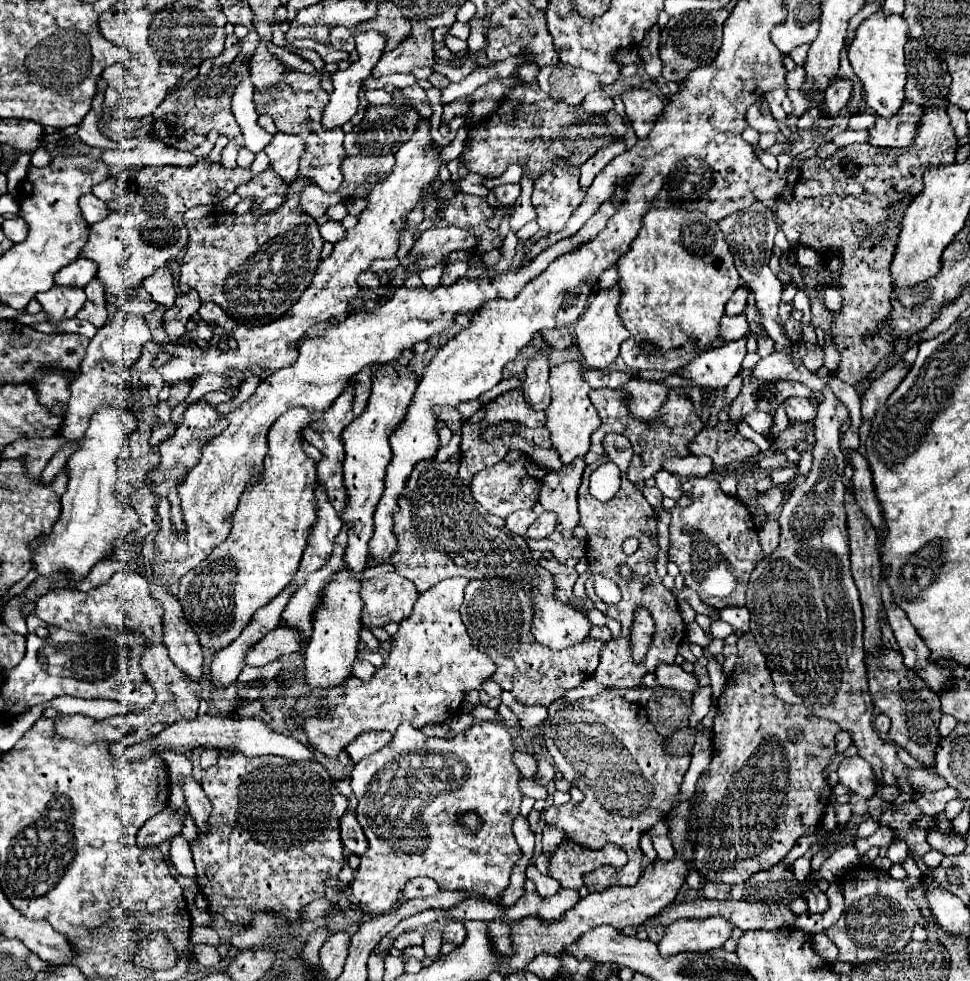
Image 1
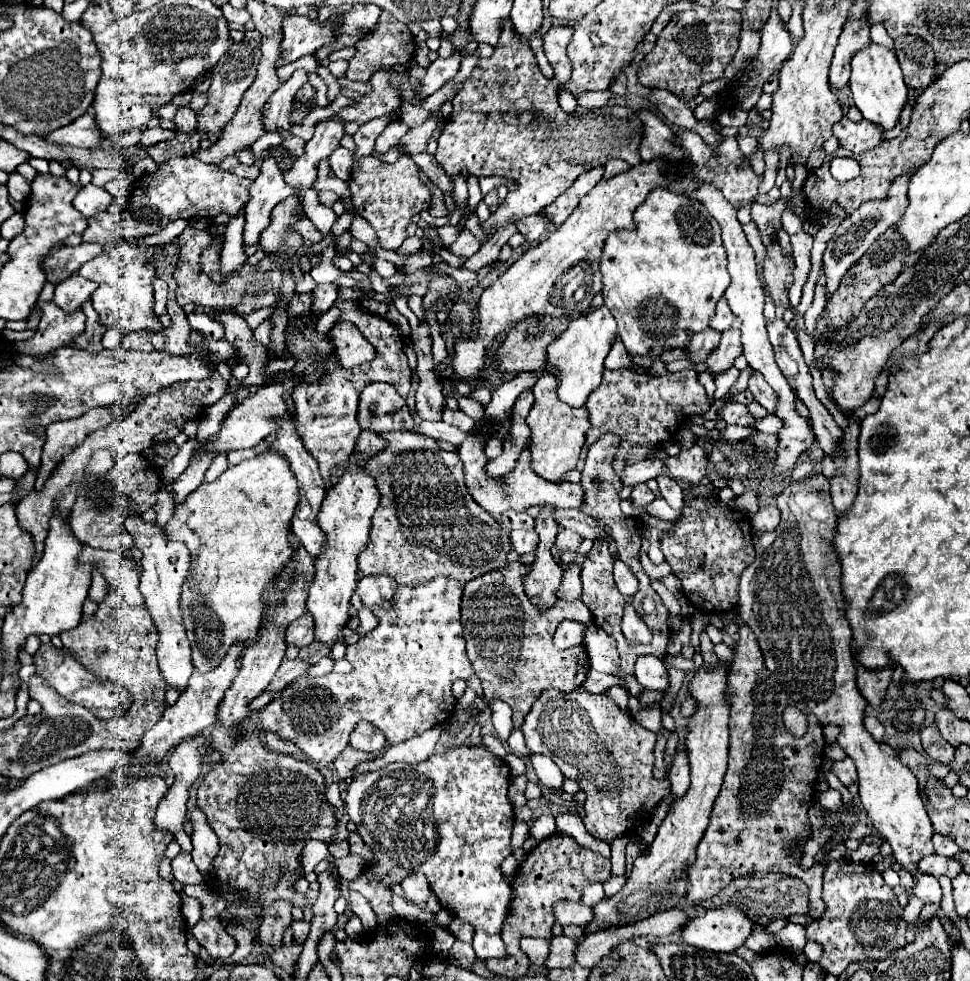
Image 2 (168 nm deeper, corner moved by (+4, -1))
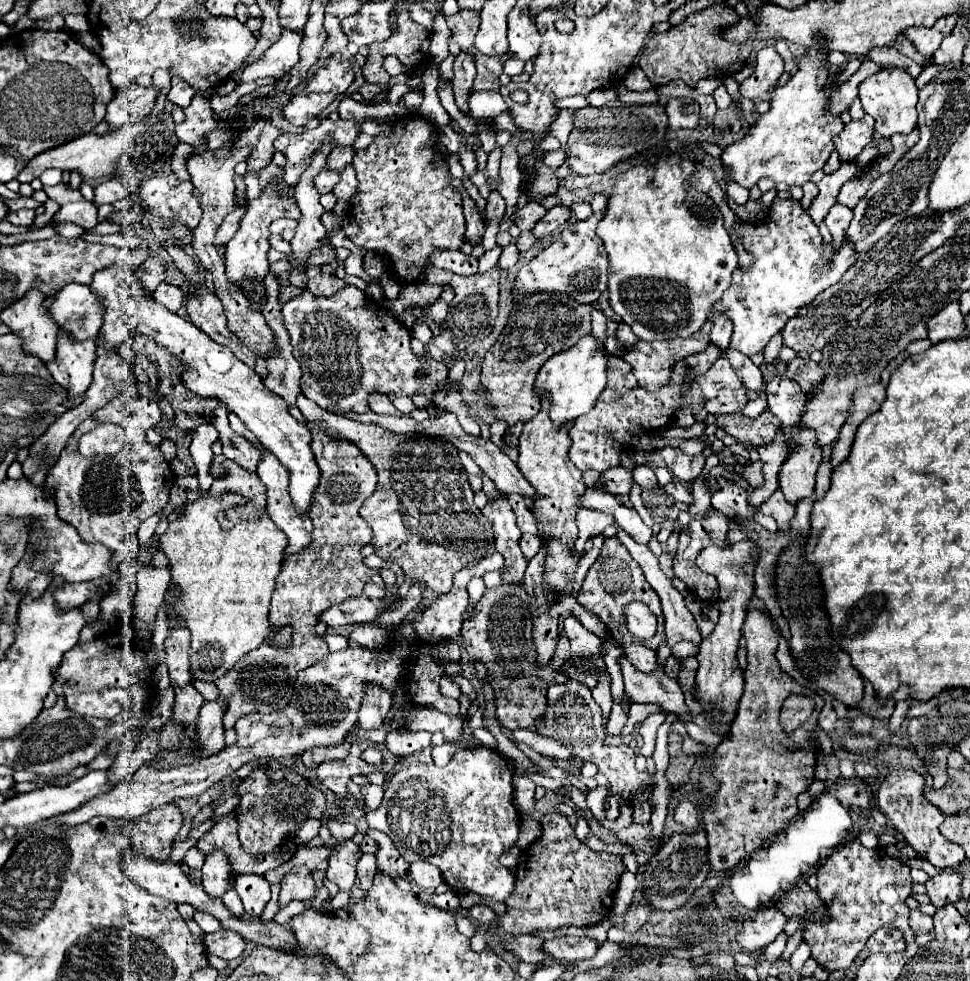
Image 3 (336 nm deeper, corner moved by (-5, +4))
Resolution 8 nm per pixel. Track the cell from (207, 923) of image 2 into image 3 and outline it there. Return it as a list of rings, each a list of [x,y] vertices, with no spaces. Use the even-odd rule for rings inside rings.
[[[219,930],[205,936],[205,946],[209,954],[215,954],[223,960],[233,960],[243,954],[245,940],[233,930]]]

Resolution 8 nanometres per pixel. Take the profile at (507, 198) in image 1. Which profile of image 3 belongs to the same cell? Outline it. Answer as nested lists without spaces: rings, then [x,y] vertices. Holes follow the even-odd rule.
[[[493,190],[487,198],[487,218],[501,218],[505,212],[505,200],[501,198],[501,194],[497,190]]]

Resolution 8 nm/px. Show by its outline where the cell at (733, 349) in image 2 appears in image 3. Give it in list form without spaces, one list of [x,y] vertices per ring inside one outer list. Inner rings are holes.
[[[777,196],[767,220],[757,224],[743,222],[737,232],[741,232],[745,250],[755,256],[755,264],[751,272],[741,268],[733,272],[733,282],[713,306],[713,314],[725,312],[733,320],[729,348],[751,356],[755,352],[763,352],[767,342],[783,330],[789,318],[797,316],[801,306],[809,304],[817,294],[841,280],[855,262],[855,252],[847,242],[841,244],[837,254],[833,254],[833,246],[823,246],[819,228],[795,198],[785,200]]]

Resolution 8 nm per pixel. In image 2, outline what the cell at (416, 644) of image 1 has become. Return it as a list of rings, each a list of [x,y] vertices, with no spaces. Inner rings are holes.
[[[434,577],[432,581],[416,587],[400,585],[390,609],[372,609],[378,619],[376,629],[364,635],[358,643],[346,647],[346,659],[352,663],[350,673],[298,677],[292,685],[288,685],[288,689],[280,691],[274,701],[256,711],[256,717],[244,721],[244,725],[240,725],[236,733],[248,733],[254,723],[260,733],[276,733],[282,741],[290,741],[298,749],[302,749],[316,767],[326,767],[344,751],[344,747],[348,745],[348,737],[360,719],[376,725],[384,733],[386,741],[392,745],[416,737],[436,725],[442,725],[442,721],[452,715],[456,703],[450,689],[452,683],[456,679],[468,681],[470,675],[474,675],[474,669],[466,657],[466,643],[460,625],[462,591],[464,585],[450,577]]]

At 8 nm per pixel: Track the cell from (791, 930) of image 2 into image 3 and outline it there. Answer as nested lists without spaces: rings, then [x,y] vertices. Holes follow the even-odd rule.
[[[781,932],[781,936],[766,947],[764,955],[767,961],[770,963],[775,962],[782,955],[785,950],[787,938],[789,936],[785,932]]]

